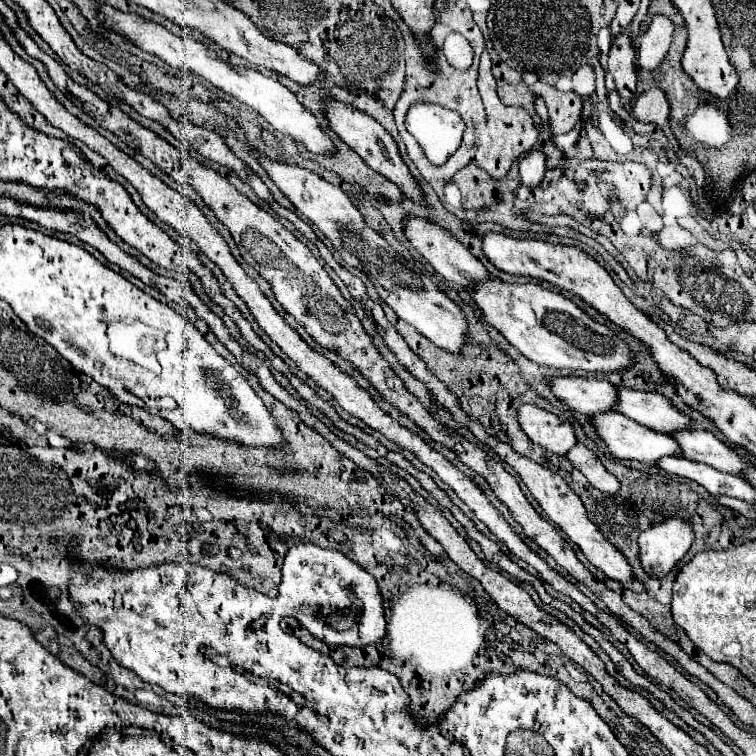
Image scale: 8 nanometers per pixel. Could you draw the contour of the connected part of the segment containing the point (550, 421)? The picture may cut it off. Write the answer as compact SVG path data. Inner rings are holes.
M536 405L518 407L518 425L536 445L556 455L566 455L566 451L576 445L572 425L562 417L548 413Z

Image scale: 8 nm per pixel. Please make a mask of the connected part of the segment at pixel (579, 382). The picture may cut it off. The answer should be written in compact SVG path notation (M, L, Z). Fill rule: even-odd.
M590 375L584 377L550 377L546 379L552 395L570 409L584 415L610 411L614 405L614 385Z

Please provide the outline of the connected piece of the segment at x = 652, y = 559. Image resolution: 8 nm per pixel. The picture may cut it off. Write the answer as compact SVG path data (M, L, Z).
M668 519L652 525L638 537L642 569L652 577L666 577L688 553L692 541L692 527L682 519Z

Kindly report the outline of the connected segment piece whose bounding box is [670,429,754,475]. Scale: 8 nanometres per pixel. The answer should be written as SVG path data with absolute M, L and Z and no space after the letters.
M704 429L678 431L678 435L670 435L670 437L680 443L682 457L686 457L690 461L706 463L718 471L732 473L732 475L744 473L748 467L754 467Z

